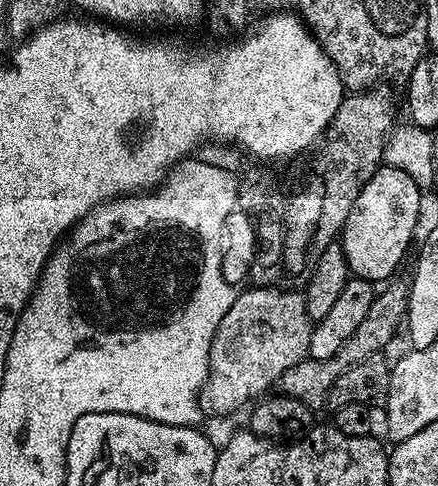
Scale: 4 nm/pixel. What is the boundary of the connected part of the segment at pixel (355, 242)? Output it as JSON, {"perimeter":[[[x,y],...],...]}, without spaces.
{"perimeter":[[[381,165],[373,178],[365,184],[360,195],[352,202],[348,217],[342,222],[344,255],[349,271],[355,277],[380,284],[395,275],[392,273],[399,268],[400,261],[416,234],[416,221],[420,218],[420,197],[422,191],[414,184],[414,180],[393,166]]]}

